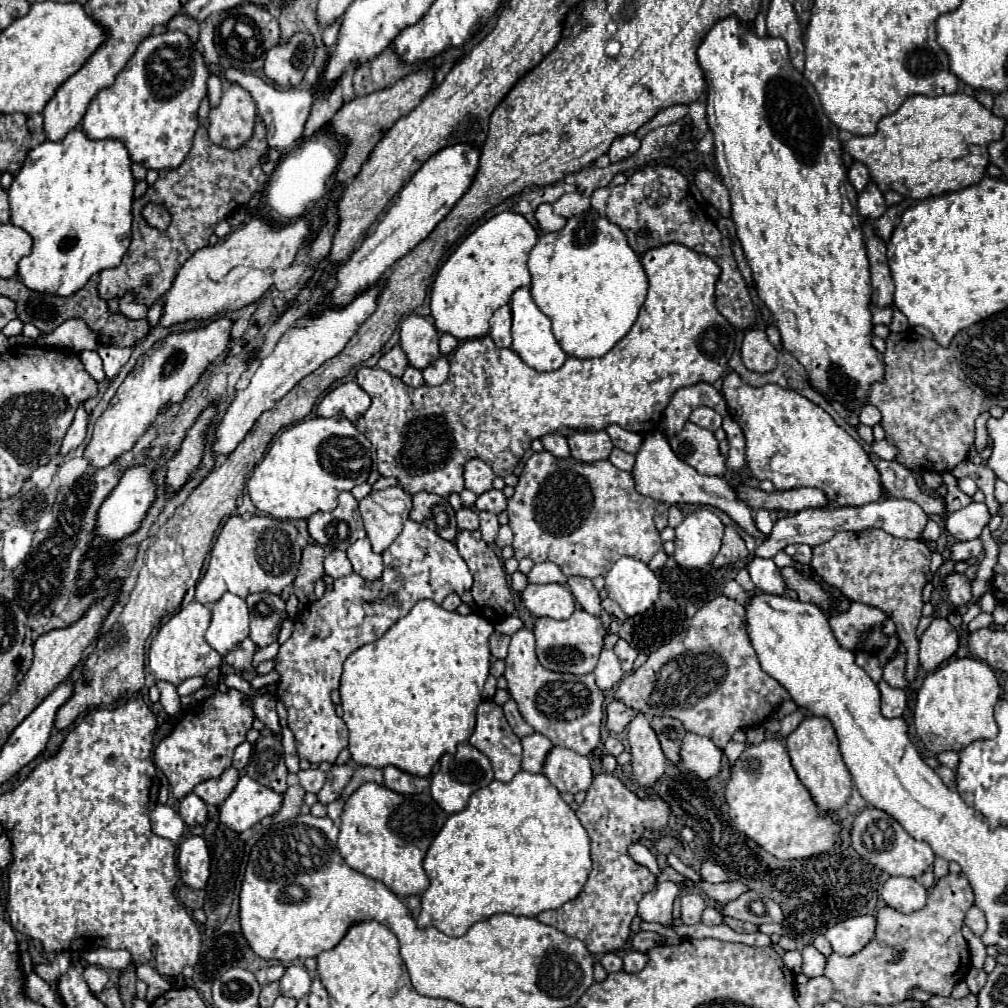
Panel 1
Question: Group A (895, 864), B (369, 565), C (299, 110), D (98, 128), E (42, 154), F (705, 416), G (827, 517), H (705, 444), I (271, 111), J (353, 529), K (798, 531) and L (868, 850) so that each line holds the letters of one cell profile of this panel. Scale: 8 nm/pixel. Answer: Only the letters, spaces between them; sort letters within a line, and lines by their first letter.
A L
B
C I
D
E
F
G K
H
J

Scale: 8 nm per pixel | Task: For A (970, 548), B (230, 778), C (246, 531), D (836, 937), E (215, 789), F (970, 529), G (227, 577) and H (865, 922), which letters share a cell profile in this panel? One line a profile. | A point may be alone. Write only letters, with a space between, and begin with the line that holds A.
A
B E
C G
D H
F

